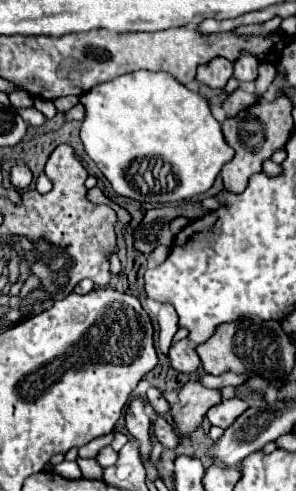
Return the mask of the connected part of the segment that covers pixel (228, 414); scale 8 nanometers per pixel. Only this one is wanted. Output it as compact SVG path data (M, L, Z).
M232 397L232 399L224 399L222 403L210 407L210 411L206 413L206 417L208 417L208 421L210 421L212 425L218 425L218 427L226 429L226 427L230 427L232 421L234 421L238 415L242 415L246 409L248 409L248 403L246 403L244 399Z

